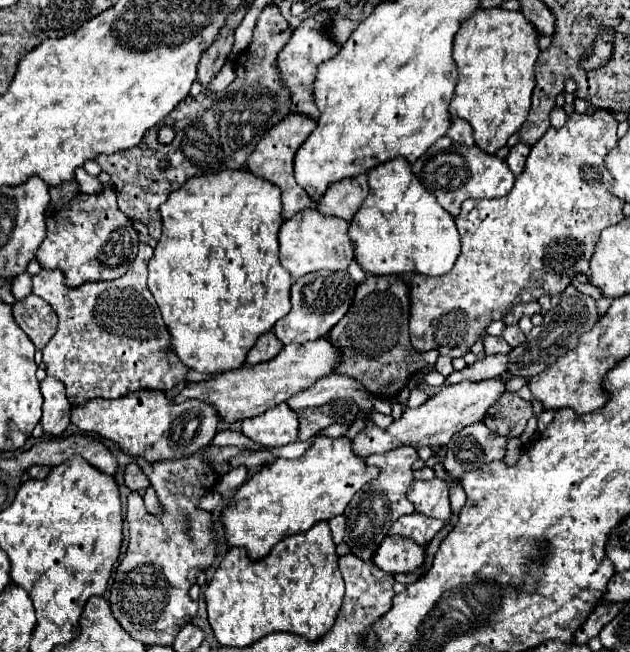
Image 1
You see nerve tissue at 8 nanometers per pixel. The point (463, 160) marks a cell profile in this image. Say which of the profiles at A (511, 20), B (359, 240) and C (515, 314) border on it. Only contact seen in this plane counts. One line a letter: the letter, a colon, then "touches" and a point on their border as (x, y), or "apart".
A: touches (483, 150)
B: touches (430, 192)
C: apart

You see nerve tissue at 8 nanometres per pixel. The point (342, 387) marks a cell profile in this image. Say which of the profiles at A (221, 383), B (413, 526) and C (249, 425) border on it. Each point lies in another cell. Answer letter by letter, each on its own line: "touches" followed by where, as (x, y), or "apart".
A: touches (307, 387)
B: apart
C: touches (290, 408)

